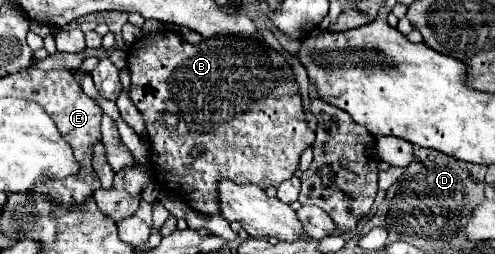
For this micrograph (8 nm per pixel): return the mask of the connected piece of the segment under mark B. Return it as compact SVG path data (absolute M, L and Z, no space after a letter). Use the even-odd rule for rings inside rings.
M158 32L152 38L140 38L132 44L128 70L132 78L130 100L146 122L154 182L160 188L178 192L182 200L200 214L222 216L218 208L220 180L256 184L262 190L270 186L278 188L278 184L294 176L300 154L314 142L314 132L304 120L302 100L292 68L282 54L260 42L226 36L210 38L192 46L174 32ZM194 146L204 146L206 152L195 159L188 156Z

